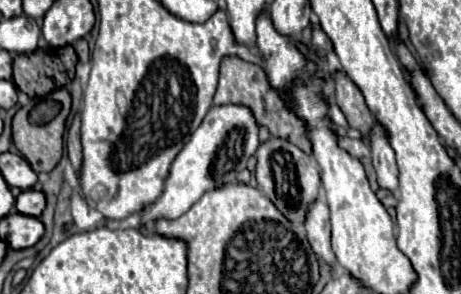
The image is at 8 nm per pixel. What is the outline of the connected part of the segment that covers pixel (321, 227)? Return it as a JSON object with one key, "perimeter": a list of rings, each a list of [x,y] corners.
{"perimeter":[[[313,200],[305,214],[303,222],[307,230],[307,240],[317,254],[327,264],[335,264],[335,254],[331,250],[331,226],[329,226],[329,208],[321,200]]]}

